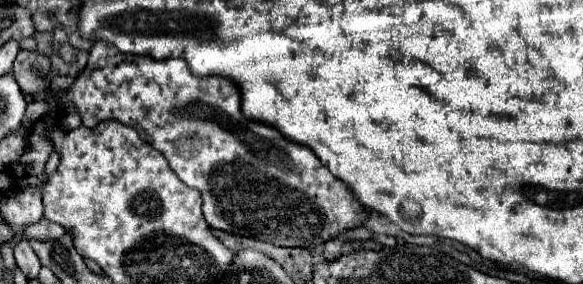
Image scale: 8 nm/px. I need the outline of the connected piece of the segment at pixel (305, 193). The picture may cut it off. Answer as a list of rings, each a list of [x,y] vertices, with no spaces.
[[[101,40],[97,42],[97,46],[91,48],[89,54],[89,62],[85,66],[85,70],[81,72],[81,76],[75,80],[75,84],[69,88],[69,92],[61,98],[55,94],[49,94],[47,100],[51,102],[51,106],[55,110],[65,110],[71,104],[77,106],[83,124],[87,128],[95,128],[99,122],[103,120],[119,120],[131,128],[135,128],[139,132],[139,136],[151,144],[153,148],[157,148],[171,164],[171,170],[191,188],[197,188],[203,196],[203,214],[205,220],[211,228],[217,230],[225,230],[231,234],[239,234],[239,236],[247,236],[247,238],[255,238],[255,240],[263,240],[275,246],[283,246],[283,248],[317,248],[333,238],[337,238],[339,234],[353,230],[357,226],[363,224],[363,220],[367,218],[367,210],[365,206],[359,204],[359,200],[353,200],[353,192],[349,192],[349,186],[343,184],[341,180],[333,178],[331,180],[331,172],[321,164],[321,160],[317,160],[315,152],[311,152],[311,148],[305,148],[303,144],[293,144],[291,140],[285,140],[285,136],[281,136],[275,128],[269,128],[267,124],[257,124],[253,120],[245,120],[245,116],[241,116],[241,96],[237,96],[237,88],[233,88],[233,84],[229,84],[229,80],[225,80],[223,76],[193,76],[193,72],[189,72],[189,66],[185,66],[185,60],[153,60],[149,54],[123,54],[117,52],[117,48],[113,48],[111,44],[103,44]]]

